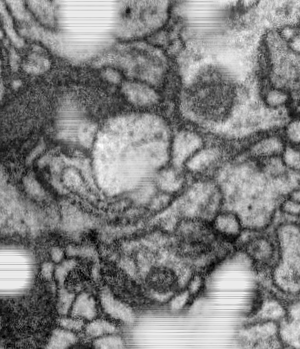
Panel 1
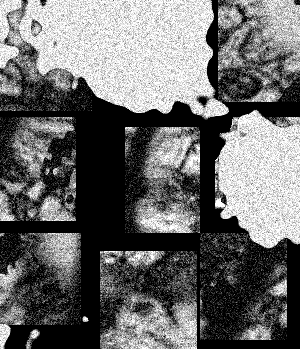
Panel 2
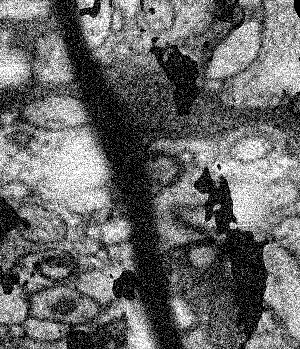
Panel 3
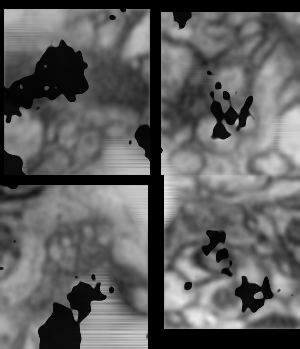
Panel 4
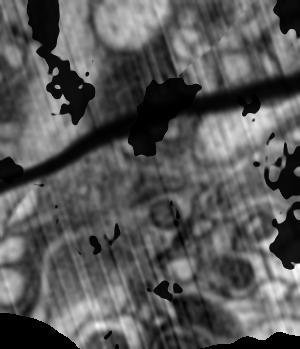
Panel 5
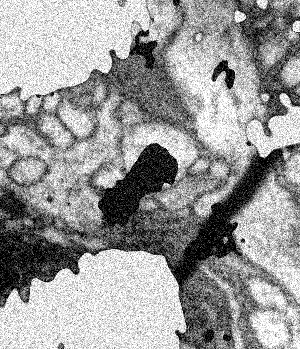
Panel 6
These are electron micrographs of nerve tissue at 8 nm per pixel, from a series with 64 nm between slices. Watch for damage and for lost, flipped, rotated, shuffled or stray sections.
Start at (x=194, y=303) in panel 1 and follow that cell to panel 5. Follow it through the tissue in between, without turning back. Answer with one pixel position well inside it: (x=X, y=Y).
(x=181, y=268)

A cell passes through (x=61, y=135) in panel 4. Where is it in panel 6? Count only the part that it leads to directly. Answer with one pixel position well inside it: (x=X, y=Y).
(x=218, y=171)

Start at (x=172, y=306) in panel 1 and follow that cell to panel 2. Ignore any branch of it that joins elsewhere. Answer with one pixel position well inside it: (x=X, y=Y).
(x=40, y=186)

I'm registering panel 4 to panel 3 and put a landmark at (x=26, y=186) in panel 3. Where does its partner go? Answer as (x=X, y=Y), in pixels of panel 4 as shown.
(x=193, y=177)

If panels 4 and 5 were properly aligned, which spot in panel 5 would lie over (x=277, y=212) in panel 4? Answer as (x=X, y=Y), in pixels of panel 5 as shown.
(x=188, y=193)

